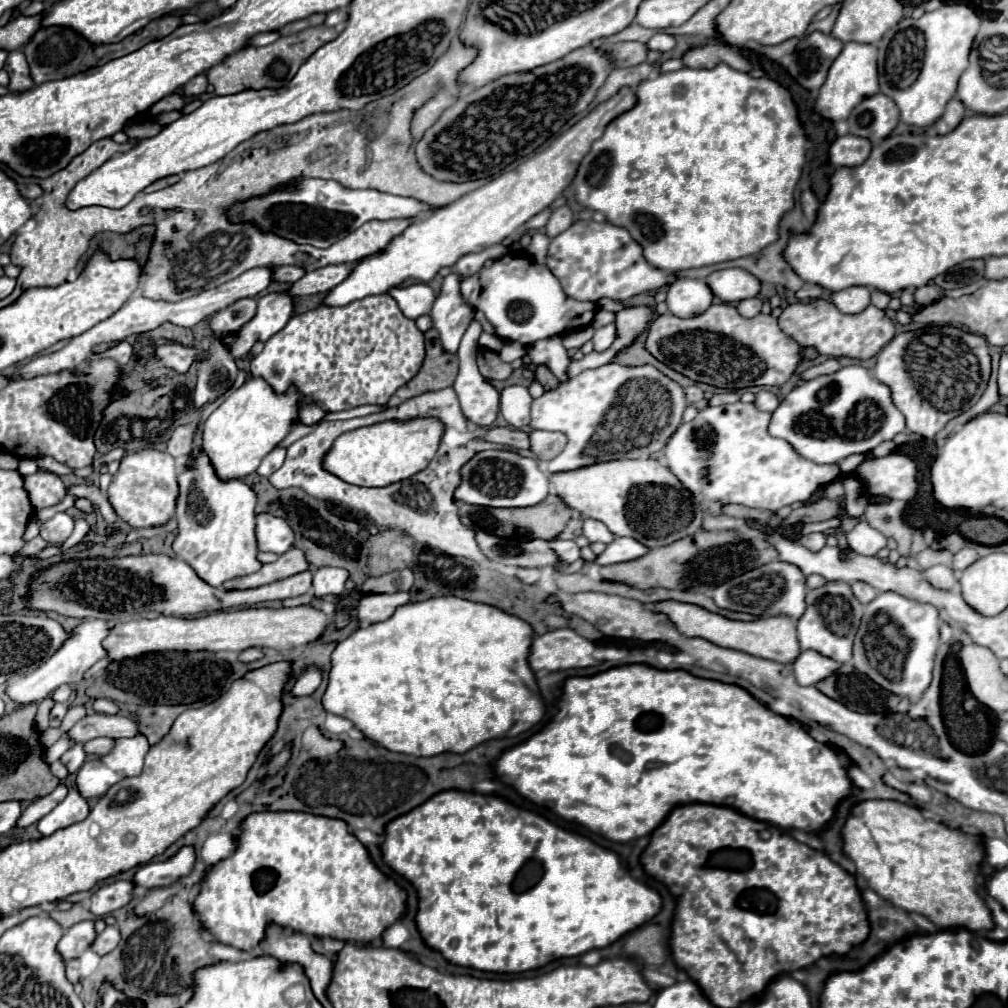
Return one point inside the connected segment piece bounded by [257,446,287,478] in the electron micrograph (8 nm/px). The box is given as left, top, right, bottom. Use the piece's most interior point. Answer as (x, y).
(274, 459)

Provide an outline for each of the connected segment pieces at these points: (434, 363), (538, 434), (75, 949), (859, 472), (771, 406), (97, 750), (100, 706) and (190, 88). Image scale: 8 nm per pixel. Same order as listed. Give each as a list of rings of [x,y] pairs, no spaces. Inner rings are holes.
[[[431,328],[429,332],[425,332],[425,360],[421,370],[405,386],[401,386],[385,406],[391,408],[417,394],[451,386],[455,382],[455,376],[457,376],[457,356],[443,350],[437,330]]]
[[[533,430],[529,432],[529,440],[531,440],[531,452],[535,452],[541,460],[555,458],[567,444],[567,436],[561,432]]]
[[[83,920],[83,922],[71,926],[69,930],[65,930],[61,942],[57,944],[57,950],[63,956],[63,960],[79,958],[95,942],[95,938],[97,938],[95,922]]]
[[[897,452],[865,460],[853,472],[861,480],[867,496],[883,496],[889,500],[911,500],[917,492],[915,474],[915,462]]]
[[[759,390],[753,404],[755,404],[755,408],[759,408],[759,410],[763,410],[763,412],[773,412],[773,410],[777,408],[777,402],[779,402],[779,398],[777,398],[773,392],[769,392],[769,390]]]
[[[93,738],[85,744],[85,752],[87,754],[95,754],[95,756],[105,756],[115,748],[115,742],[111,738]]]
[[[95,698],[93,706],[97,712],[105,712],[105,714],[117,714],[119,712],[119,706],[115,706],[115,702],[107,700],[107,698]]]
[[[199,74],[199,76],[195,76],[195,78],[191,78],[185,86],[183,86],[183,94],[187,96],[187,98],[193,98],[193,96],[199,96],[201,92],[205,92],[207,90],[207,76],[205,74]]]

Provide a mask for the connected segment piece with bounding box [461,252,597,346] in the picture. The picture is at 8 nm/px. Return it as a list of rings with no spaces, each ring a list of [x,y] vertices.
[[[509,252],[475,276],[461,282],[461,296],[467,306],[481,310],[493,324],[497,336],[531,346],[537,340],[563,336],[593,322],[597,304],[567,298],[547,266],[533,262],[523,252]]]

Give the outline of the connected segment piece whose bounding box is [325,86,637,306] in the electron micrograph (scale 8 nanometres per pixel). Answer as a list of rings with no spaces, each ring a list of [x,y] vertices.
[[[629,86],[619,88],[615,96],[595,106],[585,118],[575,122],[569,130],[559,134],[545,150],[537,152],[535,156],[525,158],[519,166],[515,166],[509,172],[503,172],[501,176],[493,178],[485,186],[461,196],[459,200],[433,210],[423,222],[411,224],[401,236],[397,236],[383,252],[377,256],[363,258],[349,278],[345,278],[341,284],[337,284],[325,298],[325,304],[329,306],[345,306],[353,300],[373,296],[373,294],[385,294],[389,288],[399,286],[407,278],[429,282],[439,268],[453,266],[457,258],[469,252],[481,252],[489,246],[499,244],[507,236],[511,236],[515,230],[519,230],[529,218],[549,208],[557,196],[563,194],[567,186],[571,186],[573,168],[585,158],[585,154],[591,150],[591,144],[601,138],[607,124],[631,110],[637,104],[635,90]]]

